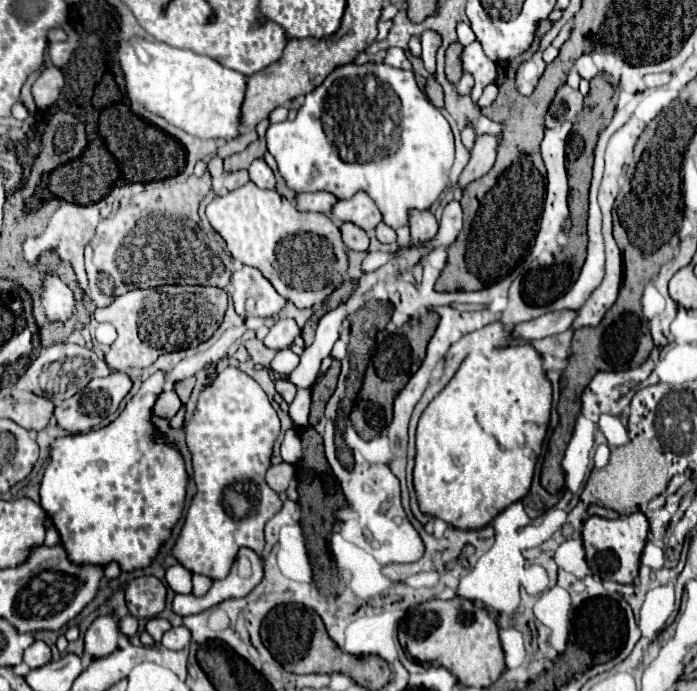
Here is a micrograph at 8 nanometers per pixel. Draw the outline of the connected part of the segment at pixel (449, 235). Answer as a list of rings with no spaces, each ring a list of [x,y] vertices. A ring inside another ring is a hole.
[[[451,200],[443,212],[443,218],[439,222],[439,232],[437,236],[427,244],[431,248],[437,248],[437,246],[449,246],[457,234],[461,232],[461,226],[463,226],[463,212],[461,212],[461,204],[457,200]]]

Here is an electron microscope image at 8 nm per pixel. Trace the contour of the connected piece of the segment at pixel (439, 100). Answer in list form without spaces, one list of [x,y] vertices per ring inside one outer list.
[[[429,76],[427,80],[425,80],[425,90],[427,90],[427,96],[431,98],[431,102],[439,108],[439,106],[443,106],[443,88],[441,88],[441,84],[433,78],[433,76]]]

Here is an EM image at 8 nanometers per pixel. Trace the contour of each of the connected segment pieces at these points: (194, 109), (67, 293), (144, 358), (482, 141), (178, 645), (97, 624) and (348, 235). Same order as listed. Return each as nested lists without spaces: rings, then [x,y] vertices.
[[[133,38],[125,46],[119,46],[117,60],[125,74],[127,96],[131,102],[143,104],[147,110],[157,112],[159,116],[167,118],[167,122],[171,122],[173,126],[177,126],[197,138],[233,140],[239,136],[239,126],[241,126],[239,112],[241,112],[241,106],[245,100],[245,90],[247,90],[247,76],[243,76],[241,72],[225,68],[209,56],[195,54],[191,50],[173,48],[163,42],[149,42],[143,38]]]
[[[53,274],[45,280],[41,302],[49,320],[67,320],[73,314],[73,292]]]
[[[159,286],[147,290],[131,290],[113,300],[107,308],[95,310],[97,322],[111,322],[117,328],[117,340],[105,354],[105,362],[113,370],[151,366],[161,354],[181,350],[187,346],[187,320],[189,320],[189,346],[209,340],[219,328],[227,310],[227,294],[221,288],[209,286]]]
[[[479,136],[475,140],[475,148],[471,154],[469,164],[465,166],[465,170],[459,176],[459,186],[465,188],[469,182],[481,178],[483,174],[487,174],[497,158],[497,148],[499,148],[499,136]]]
[[[177,626],[163,634],[161,646],[169,648],[169,650],[183,650],[189,646],[189,642],[191,642],[191,632],[185,626]]]
[[[99,616],[85,632],[85,654],[91,658],[109,656],[117,648],[119,628],[113,616]]]
[[[351,222],[341,224],[341,236],[343,236],[343,242],[347,244],[347,248],[351,248],[355,252],[367,252],[367,248],[369,248],[369,236],[359,226],[355,226]]]

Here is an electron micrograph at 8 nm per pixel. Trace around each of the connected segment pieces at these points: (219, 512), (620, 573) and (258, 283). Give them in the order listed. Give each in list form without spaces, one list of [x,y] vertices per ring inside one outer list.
[[[225,368],[221,374],[217,374],[213,384],[201,392],[197,408],[193,412],[193,418],[187,422],[185,432],[187,446],[193,454],[197,494],[187,510],[181,536],[171,552],[187,570],[217,580],[225,578],[227,572],[231,572],[231,564],[235,562],[235,556],[241,546],[247,546],[257,554],[263,552],[263,528],[283,506],[277,492],[273,492],[265,482],[265,472],[271,466],[273,444],[279,434],[279,418],[267,394],[253,378],[249,378],[237,368]]]
[[[643,512],[621,516],[615,520],[591,516],[583,526],[585,558],[593,576],[601,580],[613,580],[619,584],[633,584],[639,574],[639,558],[649,534],[649,522]]]
[[[243,266],[231,274],[231,298],[241,318],[273,318],[287,304],[265,276],[251,266]]]

